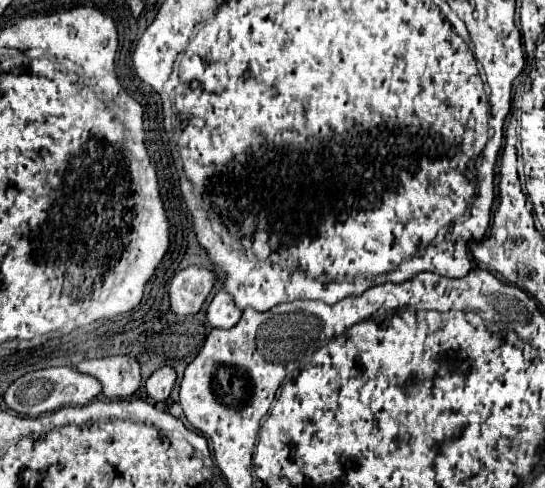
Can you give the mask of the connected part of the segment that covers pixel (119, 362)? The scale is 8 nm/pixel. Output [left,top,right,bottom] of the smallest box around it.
[73,357,139,399]

